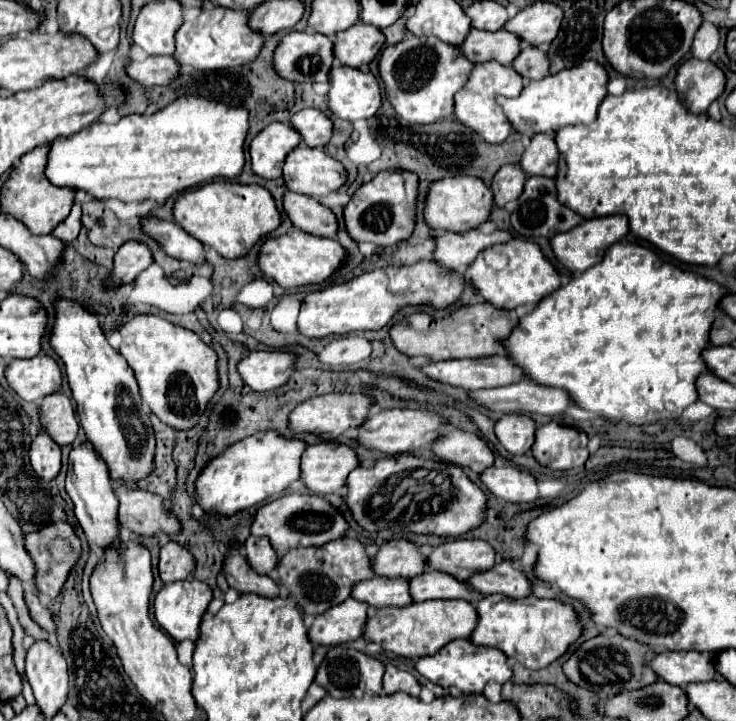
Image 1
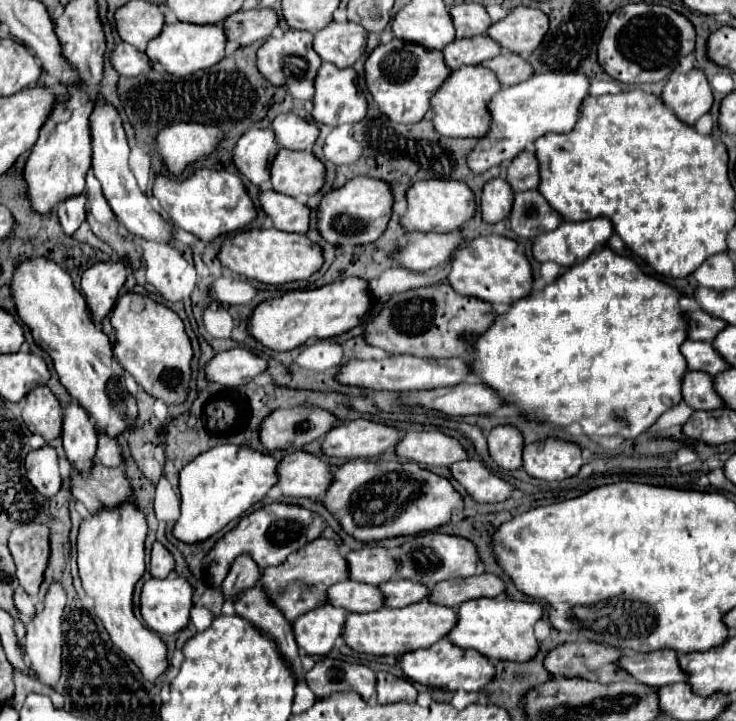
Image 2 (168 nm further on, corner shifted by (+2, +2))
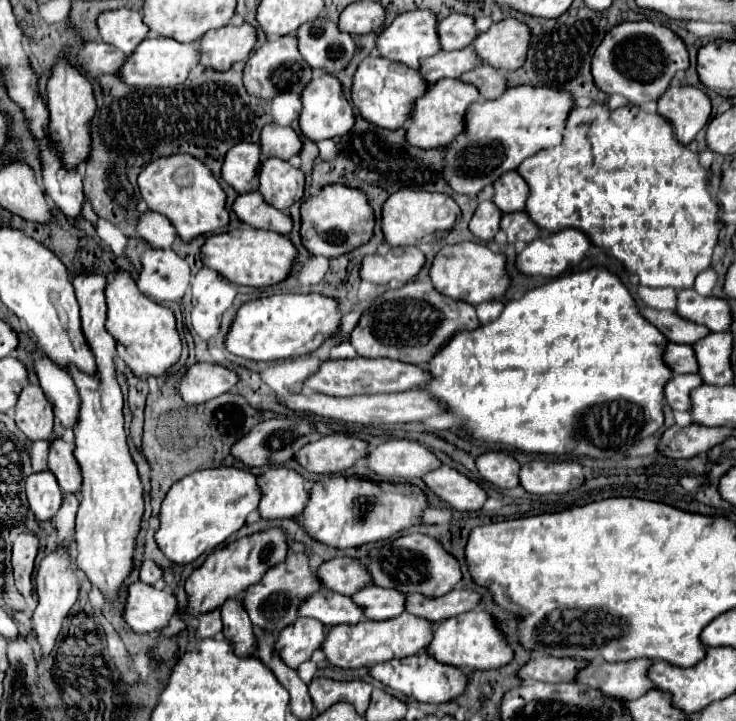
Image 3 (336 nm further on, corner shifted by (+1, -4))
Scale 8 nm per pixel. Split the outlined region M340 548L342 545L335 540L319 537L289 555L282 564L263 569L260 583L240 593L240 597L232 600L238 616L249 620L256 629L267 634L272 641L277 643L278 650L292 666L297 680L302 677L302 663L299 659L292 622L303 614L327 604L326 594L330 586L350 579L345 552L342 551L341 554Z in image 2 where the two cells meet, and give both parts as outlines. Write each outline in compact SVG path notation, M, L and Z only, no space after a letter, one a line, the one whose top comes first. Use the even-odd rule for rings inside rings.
M319 537L289 555L282 564L262 570L260 584L264 586L273 605L281 610L289 622L292 623L303 614L327 604L326 594L330 586L350 579L345 552L342 551L341 554L340 548L342 545L335 540Z
M257 584L240 593L240 597L232 600L238 616L253 623L261 633L267 634L275 641L278 650L292 666L296 679L302 677L298 645L294 638L292 623L285 618L281 610L273 605L262 584Z

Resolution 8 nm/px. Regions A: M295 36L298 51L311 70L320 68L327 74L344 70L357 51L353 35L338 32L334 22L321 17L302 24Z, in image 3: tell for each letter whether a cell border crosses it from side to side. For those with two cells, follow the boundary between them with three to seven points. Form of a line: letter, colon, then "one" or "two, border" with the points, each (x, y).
A: one

